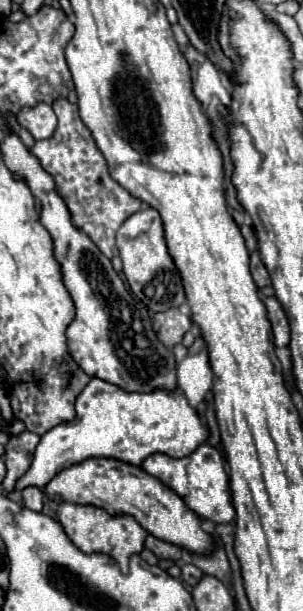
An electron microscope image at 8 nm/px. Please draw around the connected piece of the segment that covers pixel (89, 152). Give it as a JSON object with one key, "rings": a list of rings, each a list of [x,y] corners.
{"rings":[[[55,100],[53,110],[59,118],[59,126],[51,138],[35,142],[31,154],[39,160],[41,168],[53,176],[55,190],[67,204],[73,226],[85,232],[107,258],[113,258],[119,254],[115,246],[115,234],[119,226],[133,212],[141,210],[143,202],[131,196],[109,176],[107,160],[99,152],[89,128],[83,124],[77,104],[71,104],[69,100]]]}

